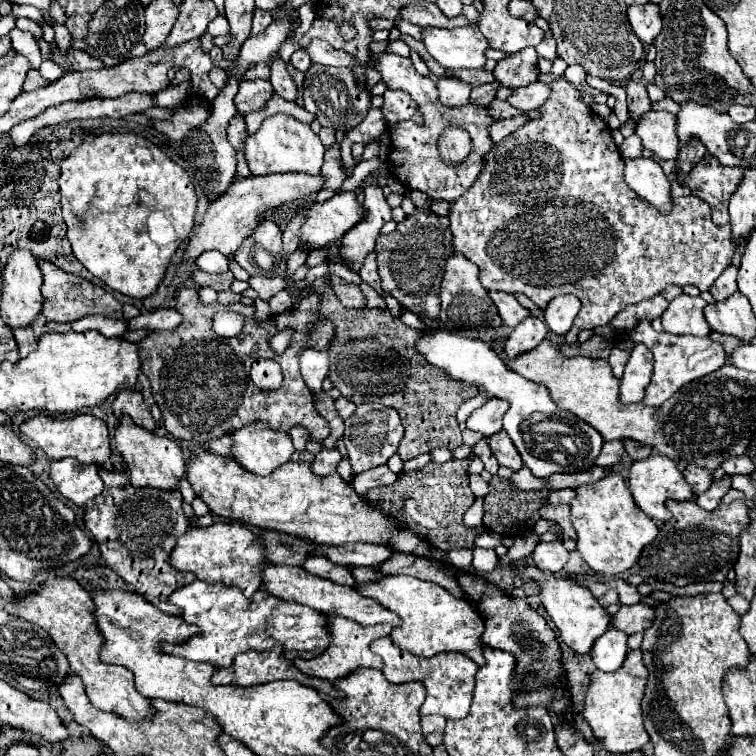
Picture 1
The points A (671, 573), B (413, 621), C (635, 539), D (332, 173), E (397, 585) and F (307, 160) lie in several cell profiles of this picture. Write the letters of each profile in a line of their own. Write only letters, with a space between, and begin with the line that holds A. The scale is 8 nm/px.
A
B E
C
D
F

